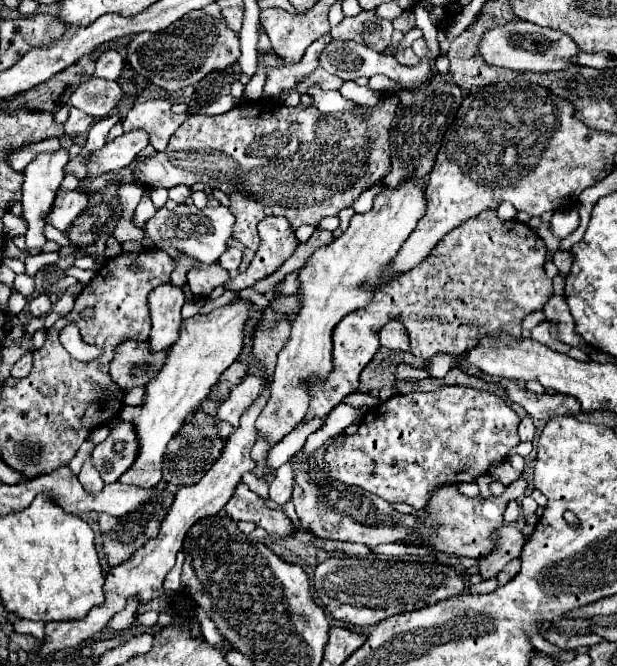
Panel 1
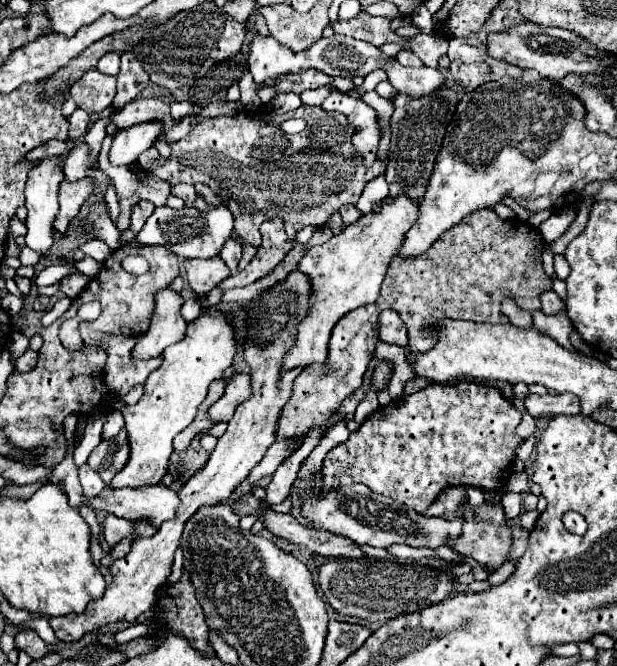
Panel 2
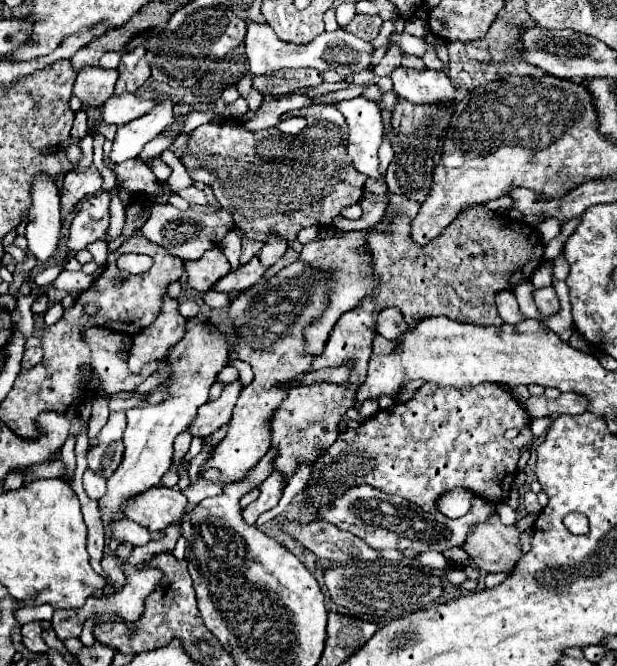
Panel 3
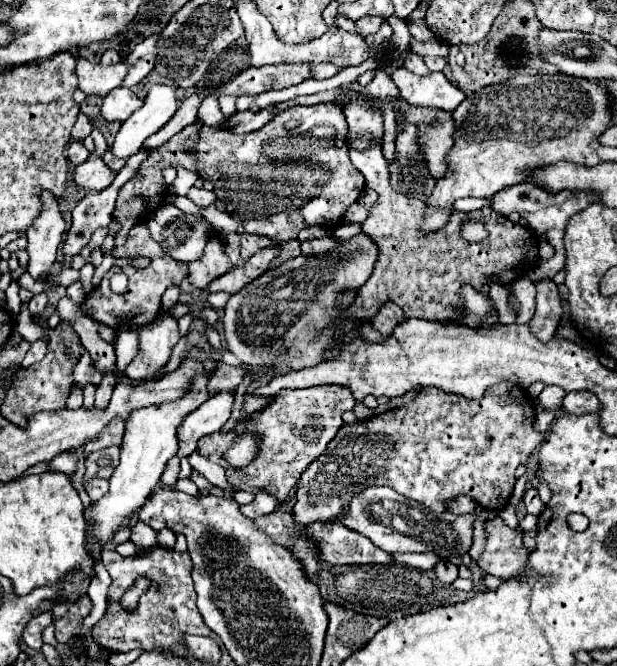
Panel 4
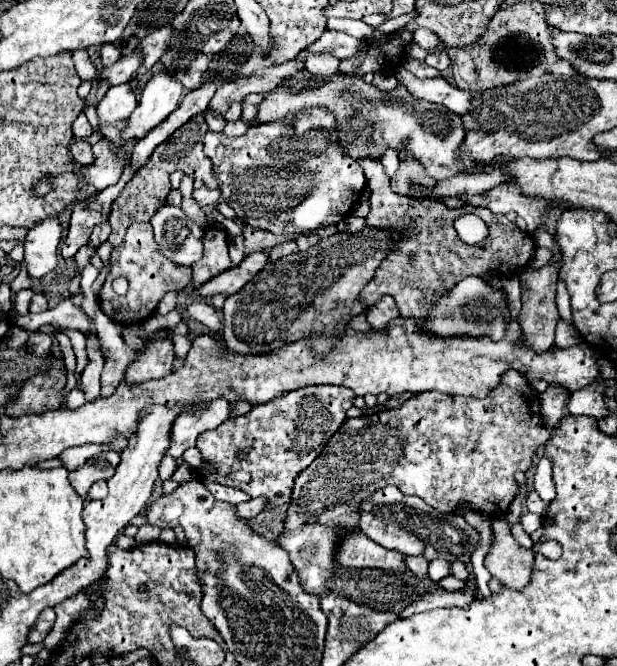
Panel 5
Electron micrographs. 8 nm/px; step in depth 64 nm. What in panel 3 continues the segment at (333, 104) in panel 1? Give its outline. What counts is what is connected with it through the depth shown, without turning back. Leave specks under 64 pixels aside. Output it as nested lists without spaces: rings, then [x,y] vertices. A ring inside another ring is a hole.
[[[366,98],[332,102],[346,118],[350,128],[348,154],[354,162],[354,168],[368,178],[378,178],[378,146],[382,140],[382,120],[380,110],[374,102]]]

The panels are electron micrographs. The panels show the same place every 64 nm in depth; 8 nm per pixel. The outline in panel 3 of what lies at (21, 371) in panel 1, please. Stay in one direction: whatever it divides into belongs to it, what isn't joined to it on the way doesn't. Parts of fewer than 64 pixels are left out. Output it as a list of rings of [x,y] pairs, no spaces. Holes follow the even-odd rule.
[[[26,348],[20,366],[22,366],[22,368],[32,368],[32,366],[36,366],[40,360],[42,360],[42,348]]]

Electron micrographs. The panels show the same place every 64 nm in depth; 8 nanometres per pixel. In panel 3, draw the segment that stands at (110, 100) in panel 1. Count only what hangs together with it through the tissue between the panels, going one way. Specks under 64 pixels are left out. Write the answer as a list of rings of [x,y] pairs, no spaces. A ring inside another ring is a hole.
[[[88,66],[80,70],[72,92],[76,98],[82,100],[84,108],[98,108],[114,94],[116,80],[118,80],[118,70]]]

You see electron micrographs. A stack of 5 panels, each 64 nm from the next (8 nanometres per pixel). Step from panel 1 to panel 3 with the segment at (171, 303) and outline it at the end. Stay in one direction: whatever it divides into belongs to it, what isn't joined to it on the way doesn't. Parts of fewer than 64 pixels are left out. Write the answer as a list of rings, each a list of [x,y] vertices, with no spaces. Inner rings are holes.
[[[168,294],[162,298],[162,308],[158,318],[138,334],[134,334],[134,344],[130,348],[128,368],[132,372],[140,372],[148,362],[166,360],[166,352],[170,346],[180,342],[186,332],[186,318],[178,312],[178,300]]]

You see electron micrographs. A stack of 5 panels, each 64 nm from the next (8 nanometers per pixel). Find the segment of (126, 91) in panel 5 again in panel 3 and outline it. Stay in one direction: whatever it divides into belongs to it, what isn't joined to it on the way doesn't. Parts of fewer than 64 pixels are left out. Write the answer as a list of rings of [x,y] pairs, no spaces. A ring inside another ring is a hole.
[[[122,94],[122,96],[112,96],[106,104],[104,104],[104,120],[108,124],[116,124],[116,126],[124,126],[128,122],[132,122],[134,118],[144,116],[146,112],[150,112],[156,106],[154,100],[144,100],[136,94]]]

